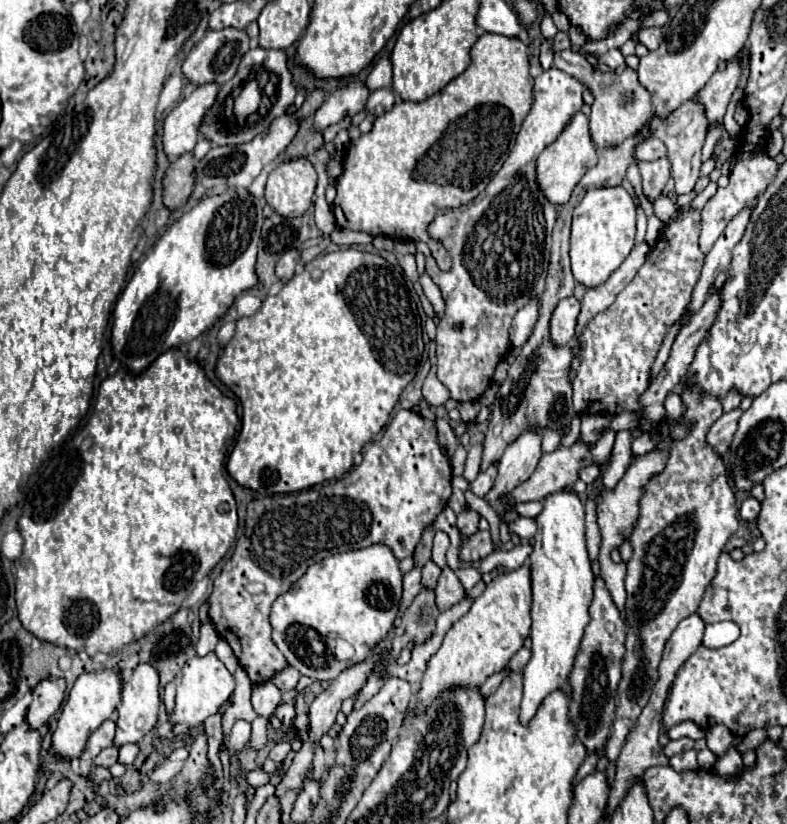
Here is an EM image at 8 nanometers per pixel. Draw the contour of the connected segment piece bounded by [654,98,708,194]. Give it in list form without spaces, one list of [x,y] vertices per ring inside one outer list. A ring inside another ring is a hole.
[[[698,98],[688,100],[682,104],[682,108],[676,108],[666,116],[664,120],[654,120],[654,136],[660,138],[666,148],[668,148],[668,158],[672,162],[672,178],[676,180],[676,192],[686,194],[692,192],[698,176],[700,176],[700,152],[704,146],[704,136],[706,136],[706,116],[702,116],[702,104],[698,104]]]

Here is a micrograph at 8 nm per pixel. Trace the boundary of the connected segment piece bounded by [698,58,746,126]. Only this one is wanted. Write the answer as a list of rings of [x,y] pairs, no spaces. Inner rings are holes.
[[[734,58],[734,60],[726,62],[726,68],[716,70],[714,76],[702,88],[702,92],[698,92],[698,98],[704,104],[710,126],[714,126],[718,120],[724,118],[726,106],[728,106],[732,92],[736,90],[738,80],[742,76],[744,62],[746,62],[744,58]]]

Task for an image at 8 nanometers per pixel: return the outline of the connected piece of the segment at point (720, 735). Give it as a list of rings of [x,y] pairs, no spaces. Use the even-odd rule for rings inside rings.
[[[718,724],[718,726],[714,726],[714,728],[710,728],[710,730],[706,732],[706,740],[708,740],[708,748],[710,748],[716,756],[724,756],[724,754],[728,752],[728,748],[732,746],[734,736],[732,736],[732,732],[730,732],[726,726]]]

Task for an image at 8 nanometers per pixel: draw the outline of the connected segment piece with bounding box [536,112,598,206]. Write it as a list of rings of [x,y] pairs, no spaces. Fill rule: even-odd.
[[[576,112],[574,120],[560,132],[558,140],[554,140],[550,146],[544,148],[544,152],[538,156],[536,164],[536,176],[538,176],[538,186],[542,188],[544,196],[552,204],[566,204],[570,200],[570,194],[574,186],[580,182],[580,178],[598,162],[596,148],[592,144],[590,132],[588,132],[588,116],[584,112]]]

